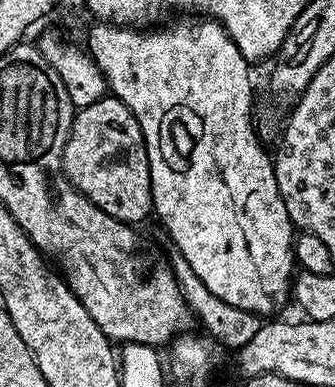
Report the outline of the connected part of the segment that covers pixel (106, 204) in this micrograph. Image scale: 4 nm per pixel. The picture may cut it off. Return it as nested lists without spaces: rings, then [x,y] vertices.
[[[106,95],[76,110],[61,167],[66,179],[107,215],[126,223],[150,216],[153,196],[145,141],[135,115],[117,97]]]

